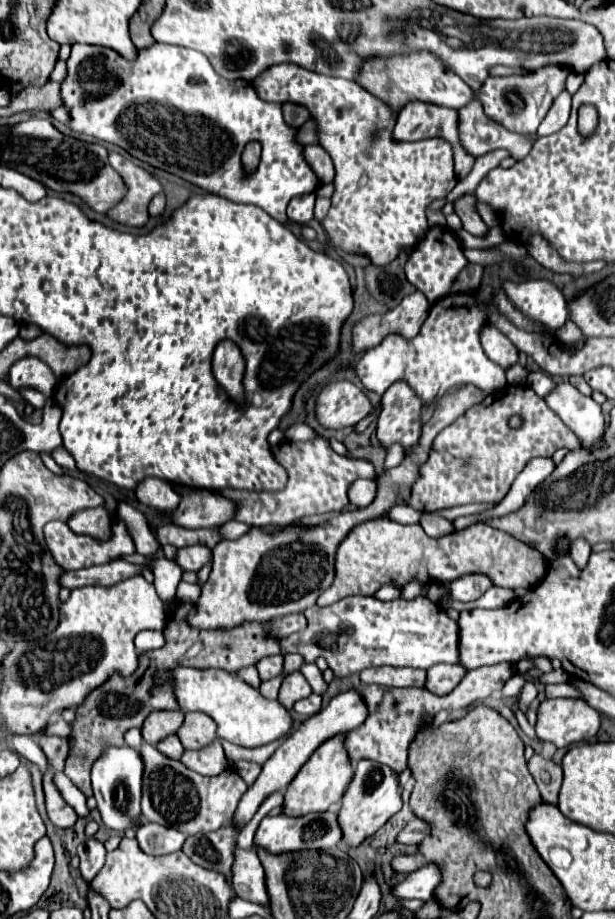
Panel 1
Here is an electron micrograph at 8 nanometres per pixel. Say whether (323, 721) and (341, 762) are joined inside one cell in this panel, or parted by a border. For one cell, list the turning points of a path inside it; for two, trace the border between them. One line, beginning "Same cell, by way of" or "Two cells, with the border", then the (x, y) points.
Two cells, with the border (283, 791), (286, 790), (286, 786), (289, 786), (289, 783), (297, 776), (301, 767), (305, 765), (319, 745), (322, 745), (333, 735), (346, 733)

